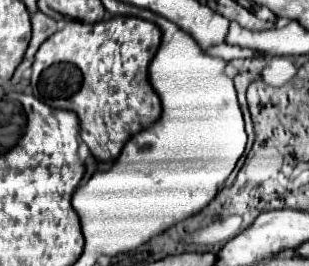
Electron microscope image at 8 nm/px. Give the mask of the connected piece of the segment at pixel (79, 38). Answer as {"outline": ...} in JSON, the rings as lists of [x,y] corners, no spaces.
{"outline":[[[110,17],[110,19],[104,19],[104,21],[92,23],[92,25],[80,23],[80,21],[68,21],[62,31],[56,31],[52,37],[48,37],[48,41],[44,41],[44,43],[40,45],[40,49],[38,49],[36,57],[34,57],[34,65],[32,65],[32,79],[30,79],[32,93],[34,93],[36,99],[44,101],[46,105],[50,105],[50,107],[54,107],[54,109],[74,111],[74,113],[78,115],[78,119],[80,119],[80,137],[82,137],[82,141],[88,145],[90,153],[92,153],[98,161],[114,161],[114,159],[120,155],[122,147],[126,145],[126,141],[128,141],[130,137],[134,137],[136,133],[140,133],[142,129],[146,129],[148,125],[152,125],[154,121],[160,119],[162,105],[160,105],[158,95],[154,93],[154,89],[152,89],[150,83],[148,83],[148,65],[150,65],[152,57],[156,55],[156,51],[158,51],[158,47],[160,47],[160,37],[162,37],[162,33],[160,33],[160,29],[158,29],[154,23],[144,21],[144,19],[138,19],[138,17]]]}

